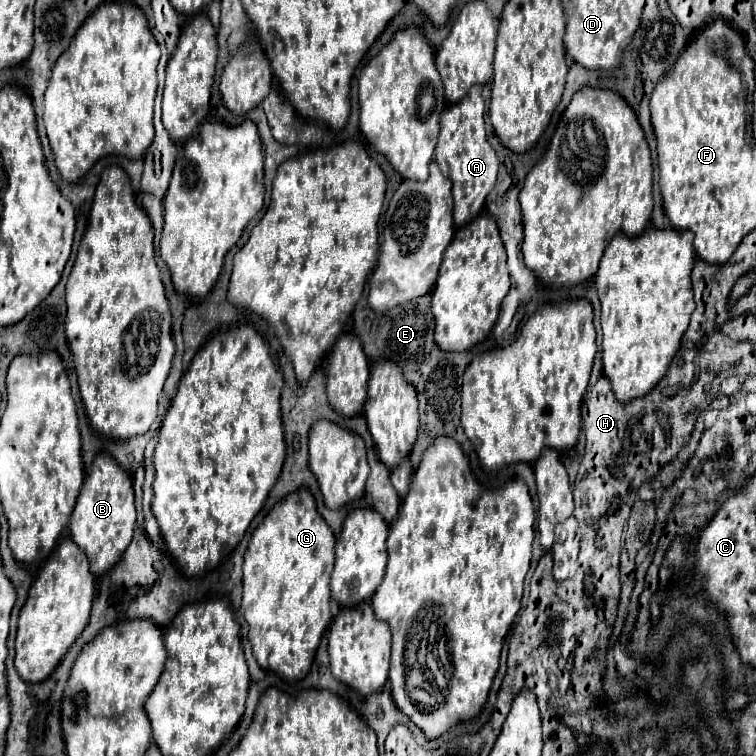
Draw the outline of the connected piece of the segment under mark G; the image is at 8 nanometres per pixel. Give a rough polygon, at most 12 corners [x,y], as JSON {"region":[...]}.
{"region":[[309,490],[255,528],[253,656],[307,676],[331,622],[335,534]]}

